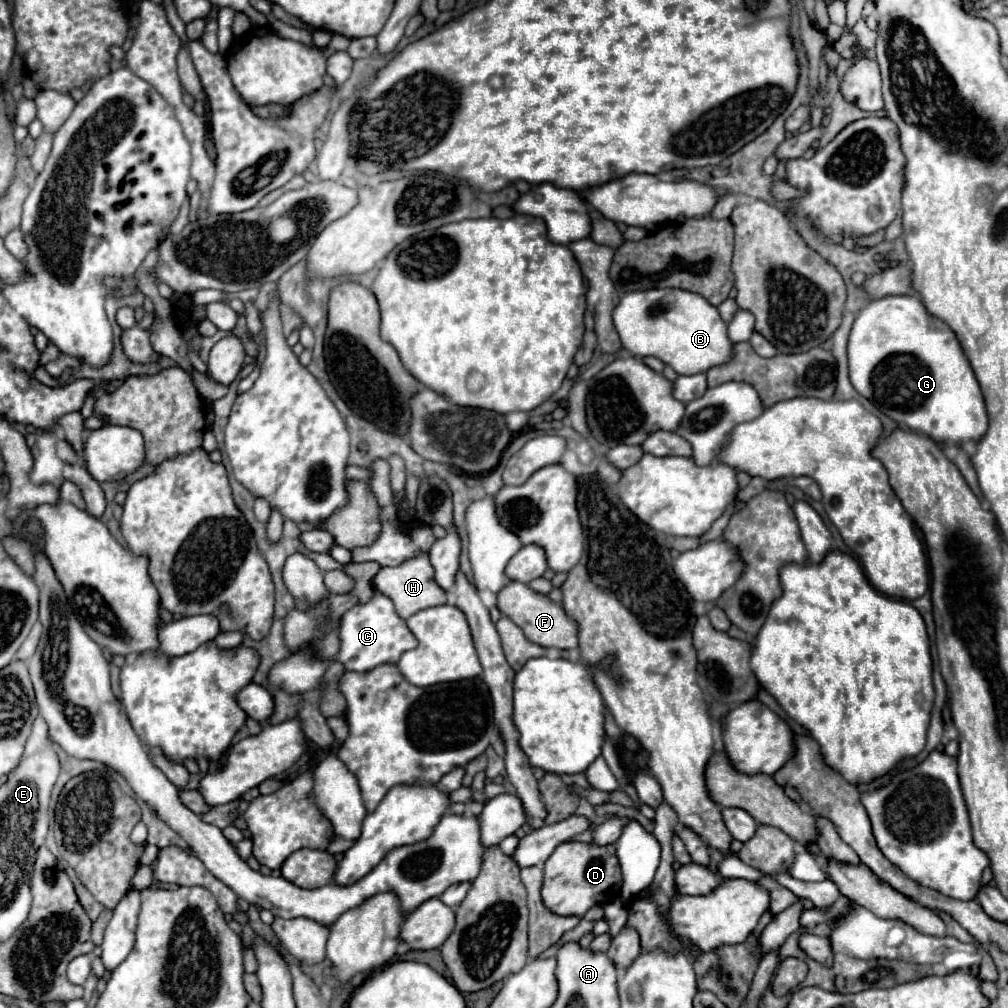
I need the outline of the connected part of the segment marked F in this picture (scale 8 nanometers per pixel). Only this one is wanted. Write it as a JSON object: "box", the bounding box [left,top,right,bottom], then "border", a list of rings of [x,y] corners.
{"box":[498,582,578,650],"border":[[[510,582],[508,586],[504,586],[498,594],[498,608],[516,626],[520,626],[524,630],[526,638],[534,644],[540,644],[544,648],[554,646],[560,650],[568,650],[568,648],[578,646],[578,624],[576,624],[576,620],[572,620],[560,604],[552,602],[546,594],[534,592],[528,584]]]}

